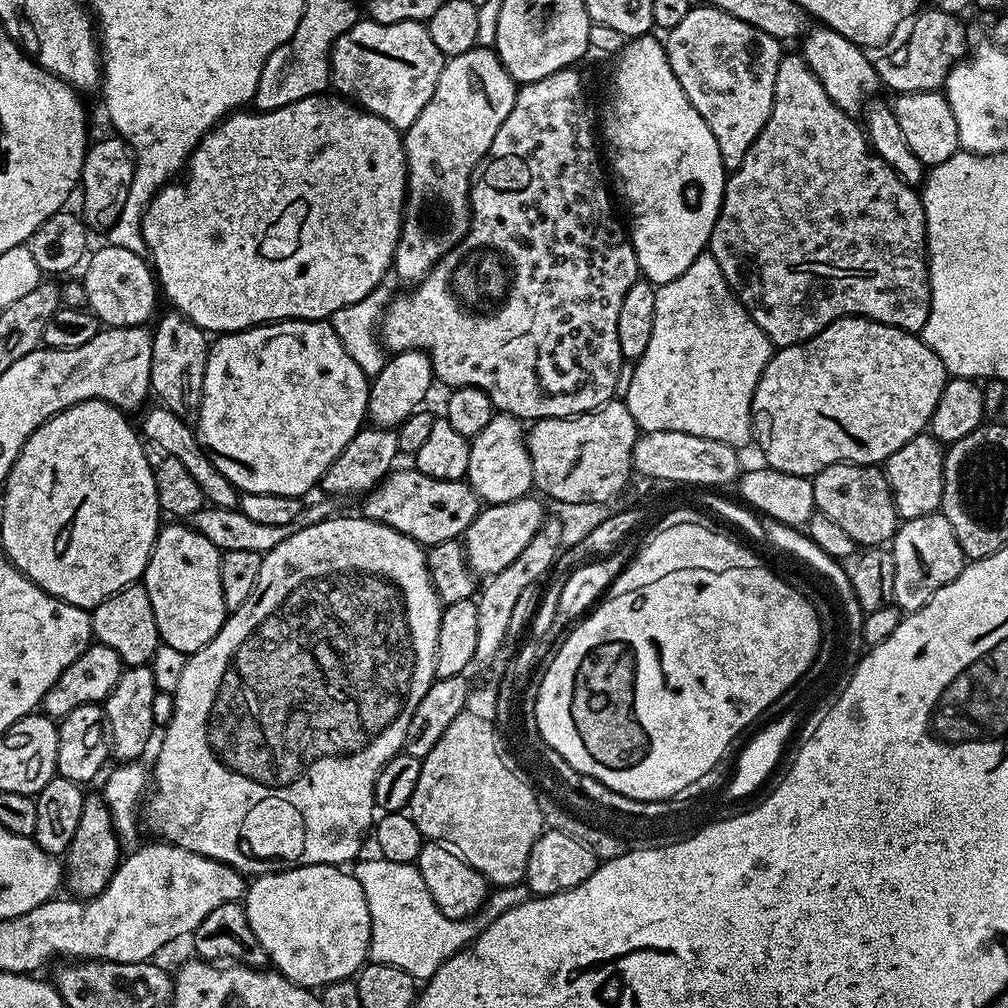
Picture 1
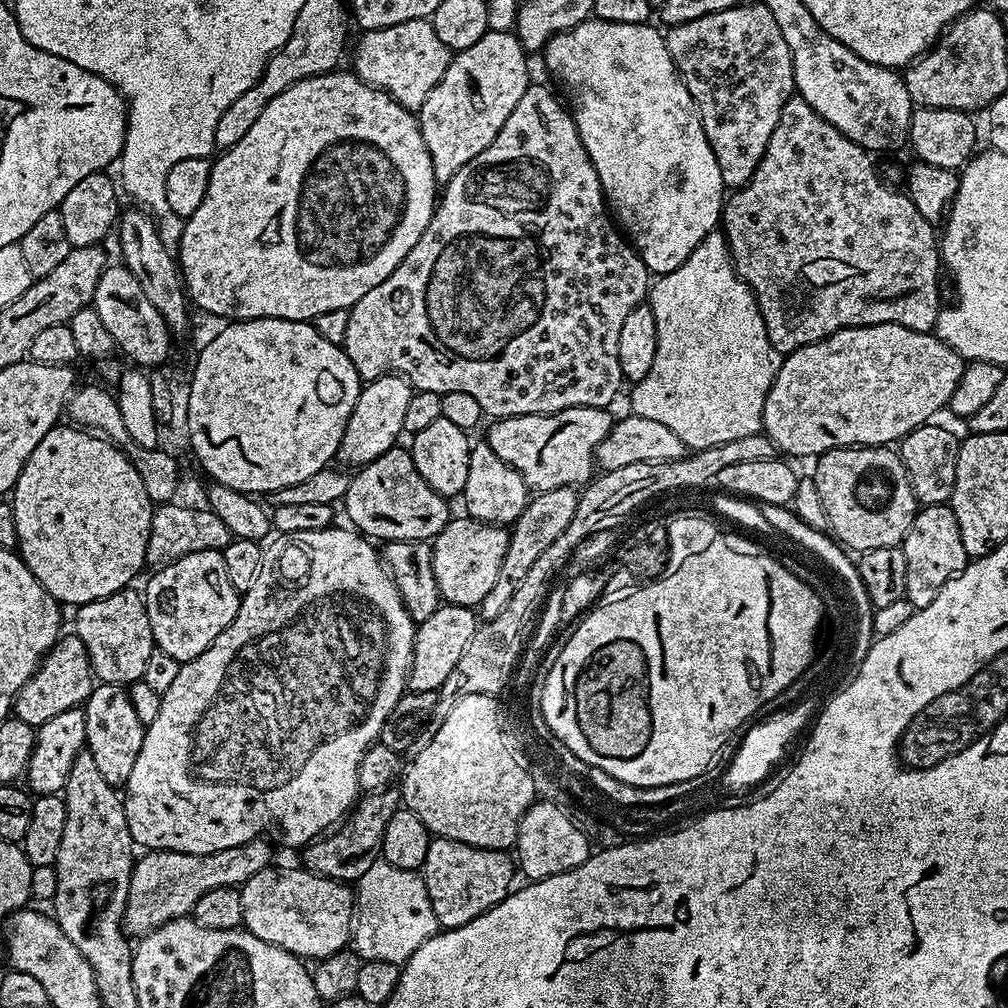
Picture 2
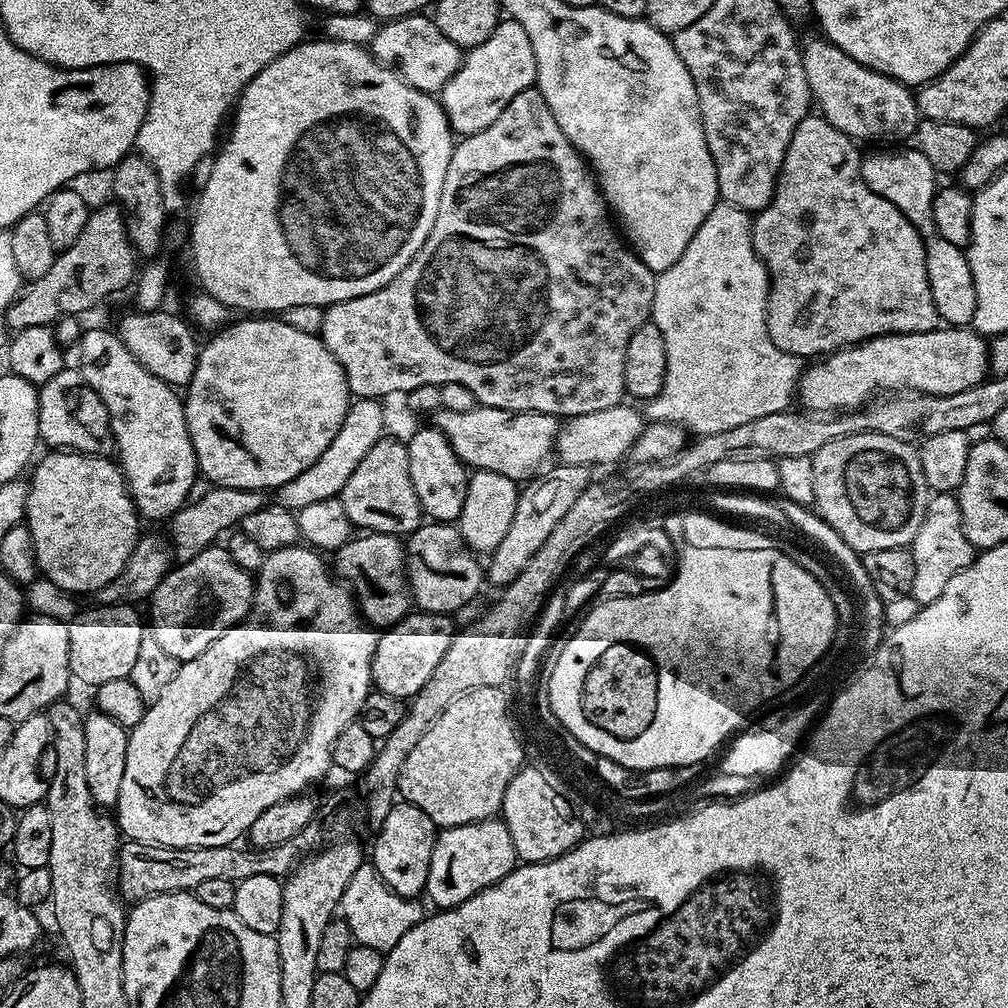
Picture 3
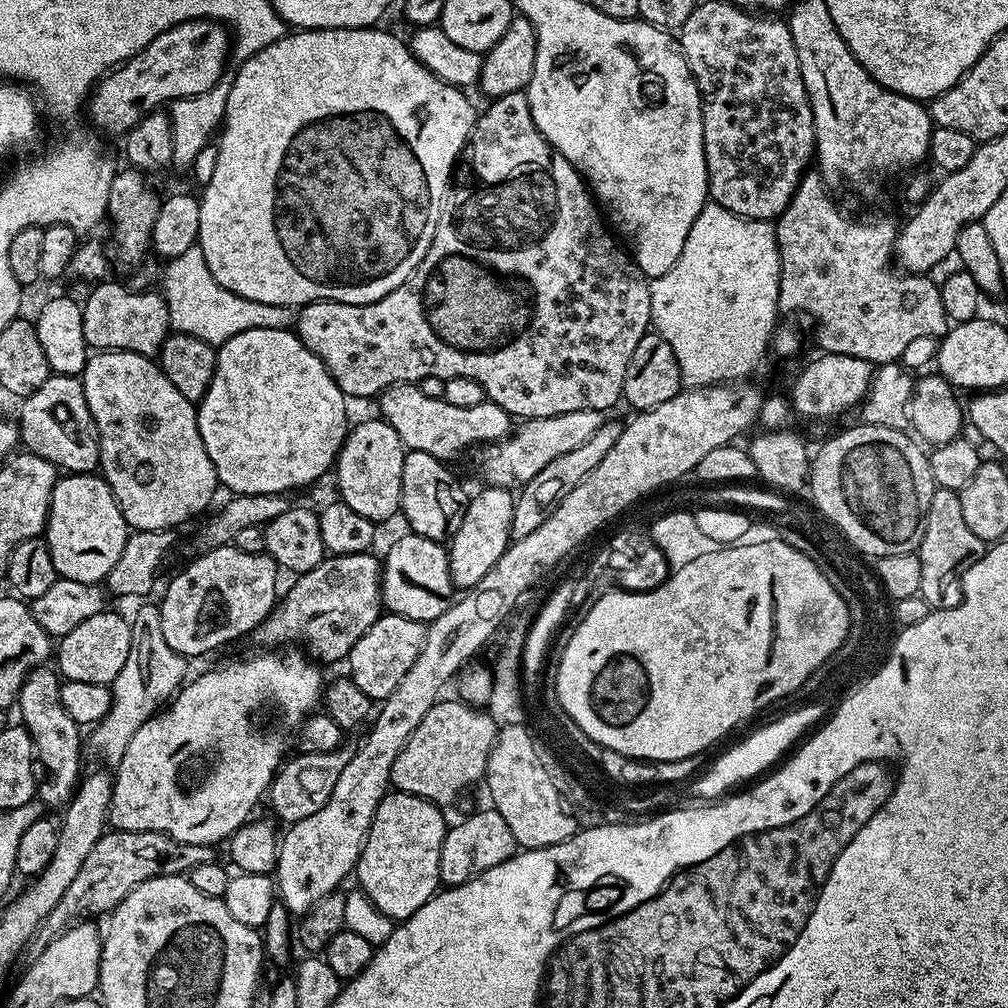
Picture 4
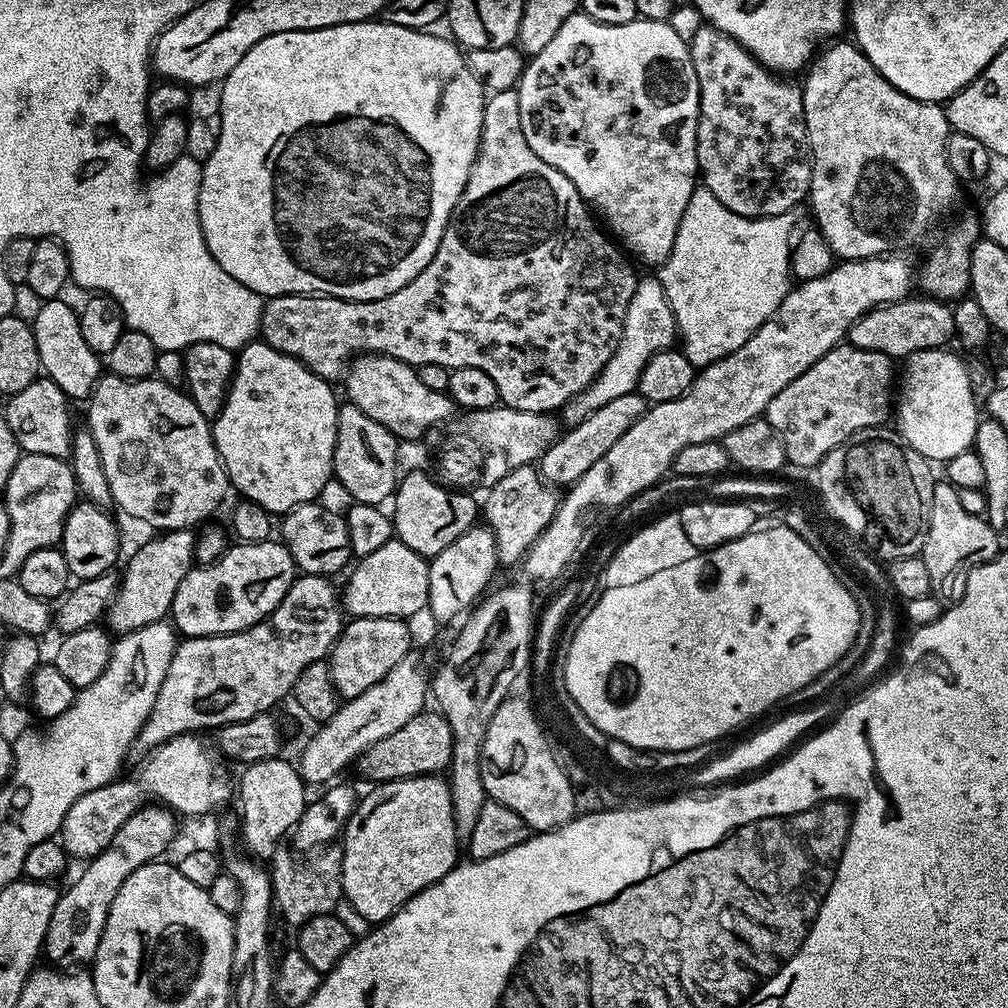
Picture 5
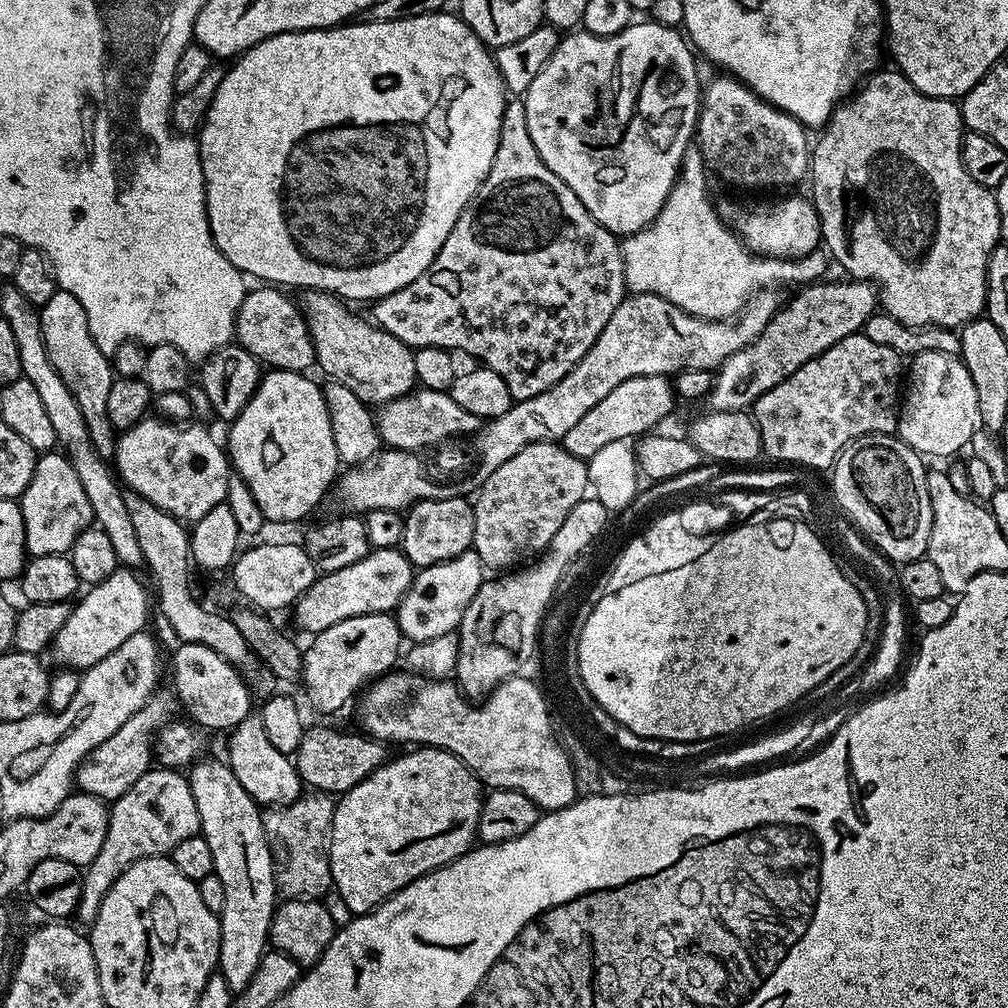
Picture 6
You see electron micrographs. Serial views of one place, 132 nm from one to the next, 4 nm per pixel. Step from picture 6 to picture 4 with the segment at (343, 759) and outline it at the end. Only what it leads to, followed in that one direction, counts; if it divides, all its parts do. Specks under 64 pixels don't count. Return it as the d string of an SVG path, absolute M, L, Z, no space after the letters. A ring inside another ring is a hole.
M442 698L429 710L426 718L422 718L422 722L418 722L418 730L414 730L414 734L410 734L406 746L402 746L402 754L398 754L398 758L394 758L394 768L390 770L391 787L395 791L414 794L437 806L452 803L455 805L467 793L464 791L471 784L476 784L479 780L481 783L485 779L488 759L498 735L498 725L487 710L465 704L459 698L448 699Z

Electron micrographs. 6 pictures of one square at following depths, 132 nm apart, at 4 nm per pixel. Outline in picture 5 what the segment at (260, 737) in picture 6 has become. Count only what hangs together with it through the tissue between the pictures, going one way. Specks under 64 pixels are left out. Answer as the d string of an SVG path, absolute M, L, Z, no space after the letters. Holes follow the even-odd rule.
M286 758L259 760L242 771L236 782L236 796L238 800L240 798L242 810L240 830L246 848L244 850L255 859L268 860L283 841L282 836L293 831L301 820L308 805L308 790L299 769Z

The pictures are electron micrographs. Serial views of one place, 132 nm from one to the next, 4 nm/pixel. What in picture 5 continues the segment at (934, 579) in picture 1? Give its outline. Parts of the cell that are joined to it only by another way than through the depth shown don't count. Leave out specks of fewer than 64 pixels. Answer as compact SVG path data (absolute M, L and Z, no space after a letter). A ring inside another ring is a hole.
M947 482L934 483L934 494L930 502L930 518L928 519L928 533L924 543L923 557L926 570L930 573L935 595L941 601L948 602L953 599L952 584L967 573L969 568L976 568L992 560L1001 551L1002 545L996 537L997 529L985 519L984 516L969 514L958 502L956 487Z

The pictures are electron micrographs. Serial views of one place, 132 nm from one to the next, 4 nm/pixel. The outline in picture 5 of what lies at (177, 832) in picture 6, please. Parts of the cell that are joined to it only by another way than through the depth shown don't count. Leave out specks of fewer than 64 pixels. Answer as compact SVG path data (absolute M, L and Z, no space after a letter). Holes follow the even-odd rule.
M146 804L126 820L115 841L109 844L106 850L102 850L98 855L83 865L80 877L60 892L58 902L54 906L54 914L50 914L50 926L46 930L44 947L42 949L45 957L49 956L51 963L61 970L72 970L77 966L87 965L96 959L98 942L102 938L102 930L106 926L106 918L110 914L110 905L114 902L114 894L118 894L118 886L134 874L143 864L151 864L172 844L172 839L177 839L178 820L171 809L160 804Z

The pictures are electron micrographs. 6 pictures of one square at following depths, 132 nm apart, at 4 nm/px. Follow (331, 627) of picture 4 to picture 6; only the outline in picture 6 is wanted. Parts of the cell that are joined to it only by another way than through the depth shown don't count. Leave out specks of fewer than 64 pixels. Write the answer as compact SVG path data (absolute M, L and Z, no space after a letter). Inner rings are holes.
M181 643L172 656L172 688L184 703L187 719L205 729L231 730L253 711L254 697L236 667L204 644ZM153 694L148 703L142 705L126 722L122 722L122 726L118 726L110 738L106 738L106 742L90 750L84 762L76 768L75 787L83 795L96 796L105 802L122 798L138 782L138 778L142 778L153 767L156 734L169 719L167 702L160 694Z

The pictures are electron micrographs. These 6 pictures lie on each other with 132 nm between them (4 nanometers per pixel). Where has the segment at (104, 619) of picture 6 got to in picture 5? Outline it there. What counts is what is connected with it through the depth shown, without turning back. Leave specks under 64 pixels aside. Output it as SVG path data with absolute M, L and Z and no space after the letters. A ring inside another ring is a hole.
M178 528L157 536L160 536L157 540L146 541L129 558L128 565L122 571L120 591L116 593L106 613L107 627L113 633L133 632L142 626L161 623L172 611L174 594L178 594L178 586L182 586L182 578L186 578L186 574L190 574L194 567L195 531Z

